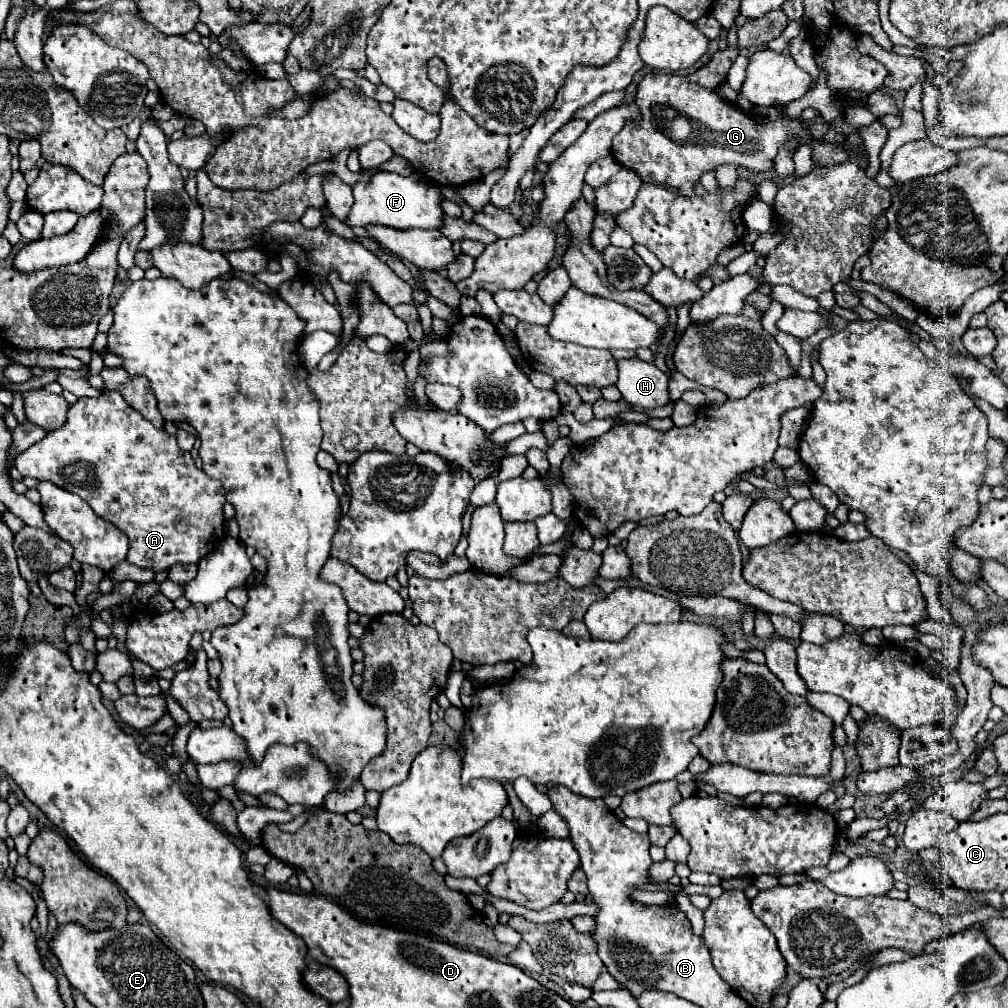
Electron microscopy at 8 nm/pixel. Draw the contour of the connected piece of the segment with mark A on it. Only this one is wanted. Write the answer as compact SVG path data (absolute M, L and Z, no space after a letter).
M104 391L100 397L92 399L92 397L82 397L78 399L70 409L68 409L68 421L64 427L56 429L56 431L50 431L40 443L34 443L32 447L28 447L24 453L20 453L16 457L16 469L20 471L20 475L24 477L34 477L34 479L48 479L52 483L56 483L58 487L70 491L70 493L76 493L80 495L92 509L96 515L100 515L102 519L118 525L130 539L130 549L128 549L128 555L126 559L140 567L140 569L152 569L154 573L158 571L166 571L170 569L174 563L198 563L202 557L206 557L210 551L214 551L214 547L224 539L226 535L226 527L224 527L224 513L222 513L222 507L226 503L226 489L222 487L222 483L218 481L212 481L202 469L198 469L194 465L194 459L188 451L182 451L176 443L176 437L174 435L168 435L166 431L160 431L156 429L148 419L144 419L130 403L126 403L126 399L118 393L118 391Z

